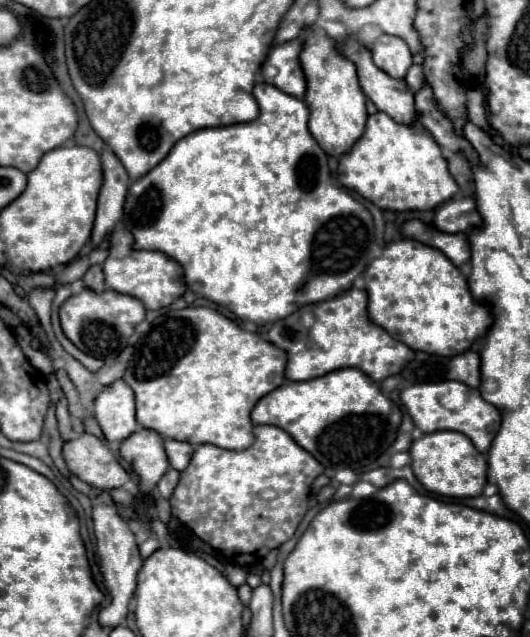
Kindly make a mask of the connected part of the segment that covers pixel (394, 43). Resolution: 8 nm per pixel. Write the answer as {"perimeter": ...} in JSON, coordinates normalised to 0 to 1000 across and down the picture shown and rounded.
{"perimeter":[[[721,55],[702,74],[706,99],[728,111],[743,124],[762,124],[774,102],[777,102],[777,83],[766,74],[766,68],[743,55]]]}

